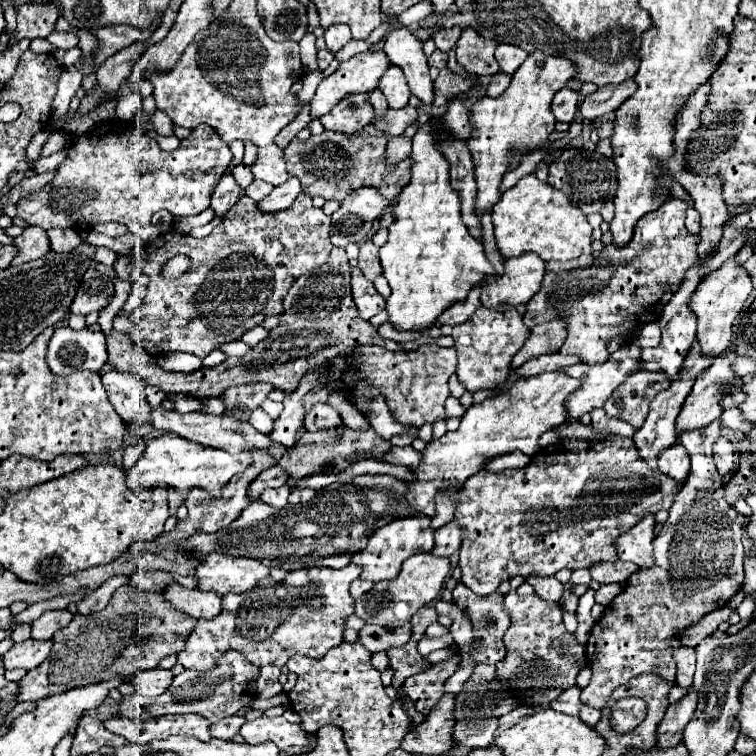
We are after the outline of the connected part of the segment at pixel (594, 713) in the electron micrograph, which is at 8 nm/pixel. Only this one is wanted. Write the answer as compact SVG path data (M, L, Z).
M582 705L580 707L580 715L578 715L588 727L594 727L596 725L596 721L600 721L600 717L602 717L602 713L598 711L598 709L590 709L590 707L586 707L586 705Z

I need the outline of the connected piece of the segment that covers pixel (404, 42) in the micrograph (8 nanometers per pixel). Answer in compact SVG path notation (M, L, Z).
M392 23L398 31L390 31L388 37L386 37L386 43L384 43L384 51L390 59L392 65L400 67L406 75L406 81L408 81L408 87L412 91L412 95L416 95L424 105L432 105L432 99L434 99L434 85L432 85L432 79L428 75L428 57L422 53L422 43L406 29L400 27L400 23Z

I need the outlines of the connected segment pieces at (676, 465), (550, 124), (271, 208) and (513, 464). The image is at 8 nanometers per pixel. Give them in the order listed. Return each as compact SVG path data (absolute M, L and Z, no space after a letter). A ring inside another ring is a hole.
M672 445L672 449L664 449L664 453L660 453L658 467L666 477L676 483L684 483L690 473L690 457L682 445Z
M532 51L524 61L524 65L516 69L516 73L512 75L512 83L502 95L494 99L482 97L472 105L472 111L470 111L472 133L468 137L468 149L476 165L478 215L484 215L486 209L498 203L500 199L498 187L502 183L504 173L508 171L508 161L514 147L524 145L524 147L536 149L548 141L556 125L556 119L552 113L552 99L562 87L566 87L570 79L576 77L576 71L578 71L576 63L564 57L550 57L550 55Z
M290 177L286 183L276 185L268 197L264 197L262 201L258 201L258 209L262 213L276 213L282 209L288 209L288 205L292 205L292 201L296 199L296 195L302 191L300 181L296 181L296 177Z
M514 451L514 453L506 453L506 455L500 455L496 459L492 459L488 463L488 471L502 471L502 469L522 469L526 467L530 461L528 455L520 453L520 451Z

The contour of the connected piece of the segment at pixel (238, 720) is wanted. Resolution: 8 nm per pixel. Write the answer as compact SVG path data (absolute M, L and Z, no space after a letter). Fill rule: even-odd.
M232 715L232 717L222 719L220 723L210 725L210 733L212 733L212 737L216 737L216 739L232 739L232 737L240 731L242 723L244 723L244 717Z

